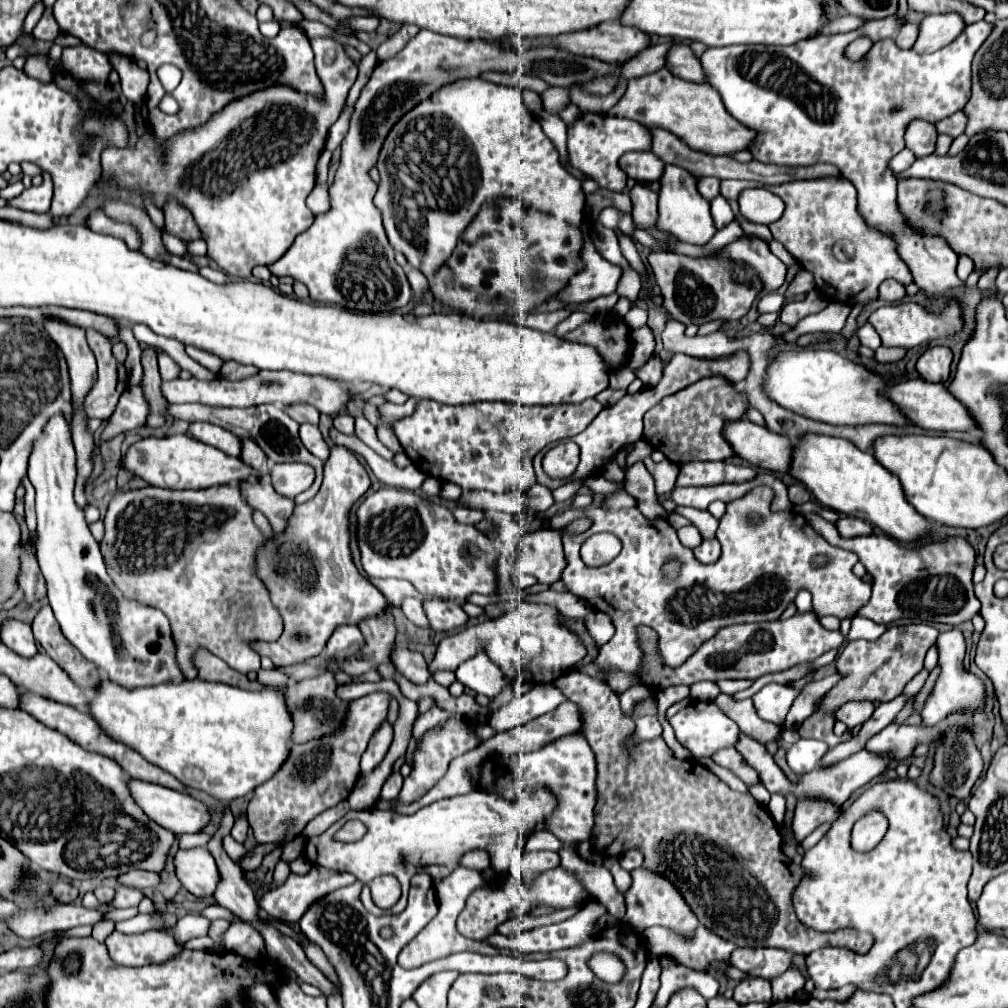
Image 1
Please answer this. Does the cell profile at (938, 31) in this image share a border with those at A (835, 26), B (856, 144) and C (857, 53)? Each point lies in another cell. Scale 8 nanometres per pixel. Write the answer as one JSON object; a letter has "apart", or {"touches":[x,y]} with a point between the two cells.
{"A":"apart","B":{"touches":[941,47]},"C":"apart"}

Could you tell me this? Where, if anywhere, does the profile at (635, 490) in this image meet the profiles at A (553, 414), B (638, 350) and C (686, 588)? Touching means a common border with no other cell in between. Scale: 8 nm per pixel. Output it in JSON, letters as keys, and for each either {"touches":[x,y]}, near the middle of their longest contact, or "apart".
{"A":"apart","B":"apart","C":{"touches":[646,517]}}

